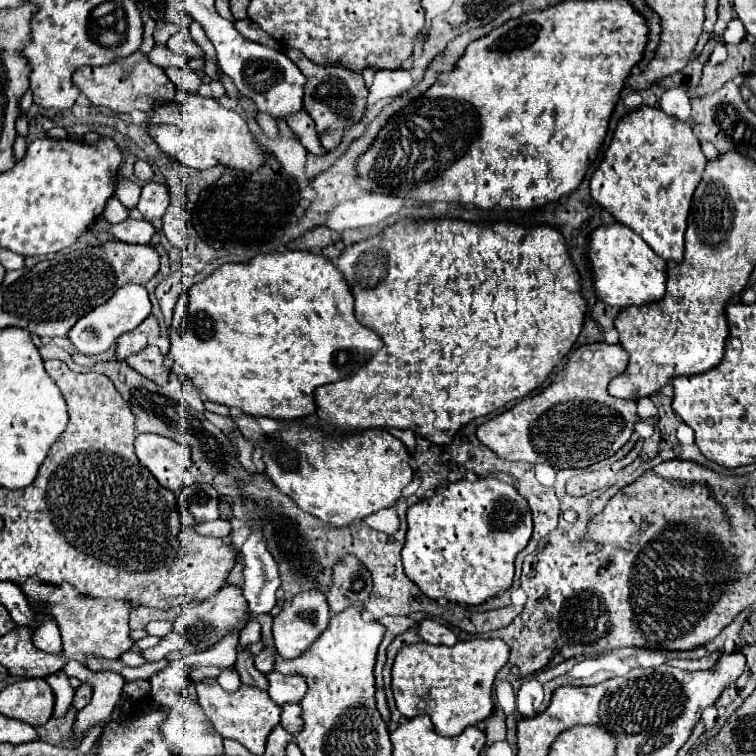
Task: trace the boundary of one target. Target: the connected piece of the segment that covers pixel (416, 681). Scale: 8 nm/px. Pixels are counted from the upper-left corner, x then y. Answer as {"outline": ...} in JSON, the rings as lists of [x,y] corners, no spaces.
{"outline":[[[502,639],[458,641],[454,647],[412,643],[398,651],[392,667],[392,691],[404,717],[430,715],[438,735],[456,737],[466,727],[492,715],[492,683],[508,661],[508,645]]]}

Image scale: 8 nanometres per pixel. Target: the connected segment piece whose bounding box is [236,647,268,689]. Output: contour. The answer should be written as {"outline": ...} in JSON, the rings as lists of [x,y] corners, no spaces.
{"outline":[[[244,647],[244,649],[238,653],[236,671],[238,671],[242,683],[246,683],[246,685],[256,685],[256,687],[260,687],[260,689],[266,689],[266,687],[268,687],[266,677],[260,675],[260,671],[254,667],[254,657],[252,657],[252,653],[250,653],[250,647]]]}

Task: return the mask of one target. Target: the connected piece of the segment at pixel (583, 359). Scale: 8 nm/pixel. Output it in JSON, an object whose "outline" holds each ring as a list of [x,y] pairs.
{"outline":[[[592,343],[578,347],[564,369],[560,369],[554,381],[536,397],[522,399],[512,409],[496,415],[494,419],[478,425],[476,437],[488,449],[492,449],[498,457],[506,461],[526,461],[526,463],[546,463],[560,469],[584,469],[598,461],[612,457],[632,435],[636,415],[636,403],[626,399],[614,399],[606,393],[608,383],[622,375],[628,367],[628,353],[620,345],[606,345],[606,343]]]}

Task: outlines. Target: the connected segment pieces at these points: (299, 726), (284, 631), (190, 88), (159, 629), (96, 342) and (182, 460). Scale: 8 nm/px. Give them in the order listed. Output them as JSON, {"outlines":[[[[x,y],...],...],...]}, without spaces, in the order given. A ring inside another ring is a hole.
{"outlines":[[[[286,703],[282,707],[282,727],[292,733],[292,735],[298,735],[302,729],[304,729],[304,723],[302,723],[302,707],[298,703]]],[[[310,589],[306,593],[298,593],[288,605],[286,609],[282,609],[272,623],[272,635],[274,635],[274,645],[276,651],[284,657],[284,659],[294,659],[298,655],[302,655],[310,643],[314,639],[318,639],[318,635],[328,627],[328,619],[330,619],[330,605],[326,601],[326,595],[320,589]]],[[[186,65],[186,67],[168,67],[166,75],[174,81],[174,85],[178,90],[188,91],[188,93],[196,93],[202,79]]],[[[150,621],[146,625],[148,635],[158,635],[158,637],[164,637],[170,629],[172,629],[172,623],[170,621]]],[[[126,285],[112,295],[110,303],[104,303],[102,307],[96,307],[94,311],[90,311],[90,315],[82,317],[82,321],[78,321],[68,331],[68,339],[82,355],[104,353],[116,345],[120,335],[134,331],[150,315],[150,309],[152,309],[152,303],[150,303],[148,291],[142,285]]],[[[138,435],[134,441],[140,463],[156,475],[156,479],[172,491],[182,487],[184,473],[192,459],[186,445],[162,435]]]]}

